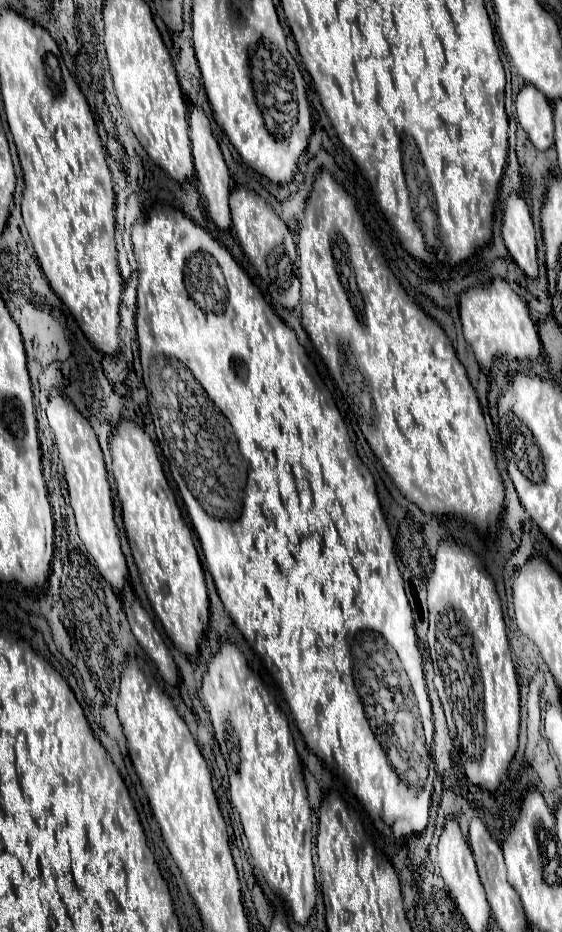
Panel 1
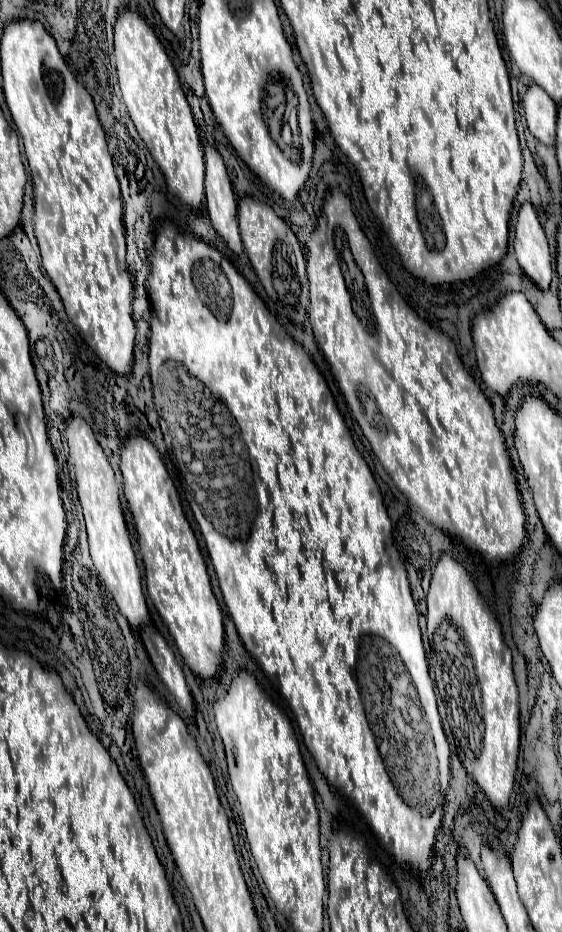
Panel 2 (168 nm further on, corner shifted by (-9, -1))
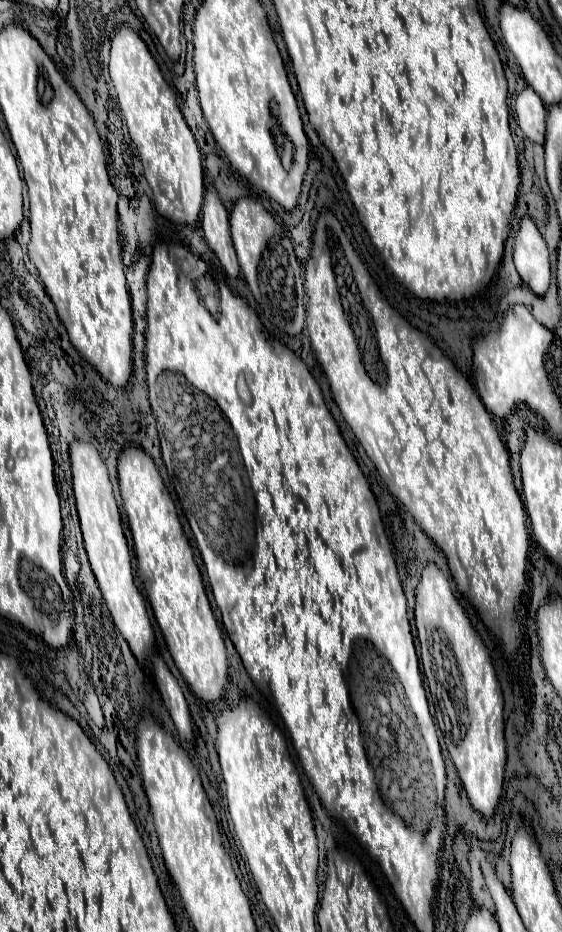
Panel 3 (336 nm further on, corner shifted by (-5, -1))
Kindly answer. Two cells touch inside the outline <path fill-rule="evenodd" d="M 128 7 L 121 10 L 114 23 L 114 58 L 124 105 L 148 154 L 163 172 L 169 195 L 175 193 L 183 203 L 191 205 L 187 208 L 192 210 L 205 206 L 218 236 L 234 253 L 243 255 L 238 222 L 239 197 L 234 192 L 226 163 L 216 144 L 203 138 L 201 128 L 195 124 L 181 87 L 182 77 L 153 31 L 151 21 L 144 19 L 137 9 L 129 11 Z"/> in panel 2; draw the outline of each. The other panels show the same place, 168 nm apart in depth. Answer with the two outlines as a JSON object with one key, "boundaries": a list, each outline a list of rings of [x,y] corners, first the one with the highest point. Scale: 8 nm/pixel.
{"boundaries":[[[[126,6],[121,10],[114,23],[114,58],[118,85],[121,93],[123,93],[123,101],[125,101],[124,105],[127,105],[127,111],[129,111],[133,123],[135,123],[138,135],[145,143],[148,154],[152,156],[160,171],[163,172],[162,175],[164,175],[169,195],[173,196],[173,193],[175,193],[183,203],[191,205],[187,208],[198,210],[204,207],[206,200],[204,190],[206,168],[201,128],[195,124],[191,107],[185,98],[185,93],[181,87],[182,77],[171,62],[155,31],[153,31],[151,21],[144,19],[137,9],[132,8],[133,11],[129,11],[128,7]]],[[[203,138],[202,145],[204,149],[204,161],[205,161],[205,178],[204,178],[204,190],[205,190],[205,208],[209,214],[209,218],[218,236],[221,236],[227,246],[234,251],[243,255],[244,245],[241,240],[241,234],[239,230],[238,222],[238,200],[239,197],[234,192],[233,184],[230,181],[226,163],[224,163],[223,157],[216,144],[208,138]]]]}

